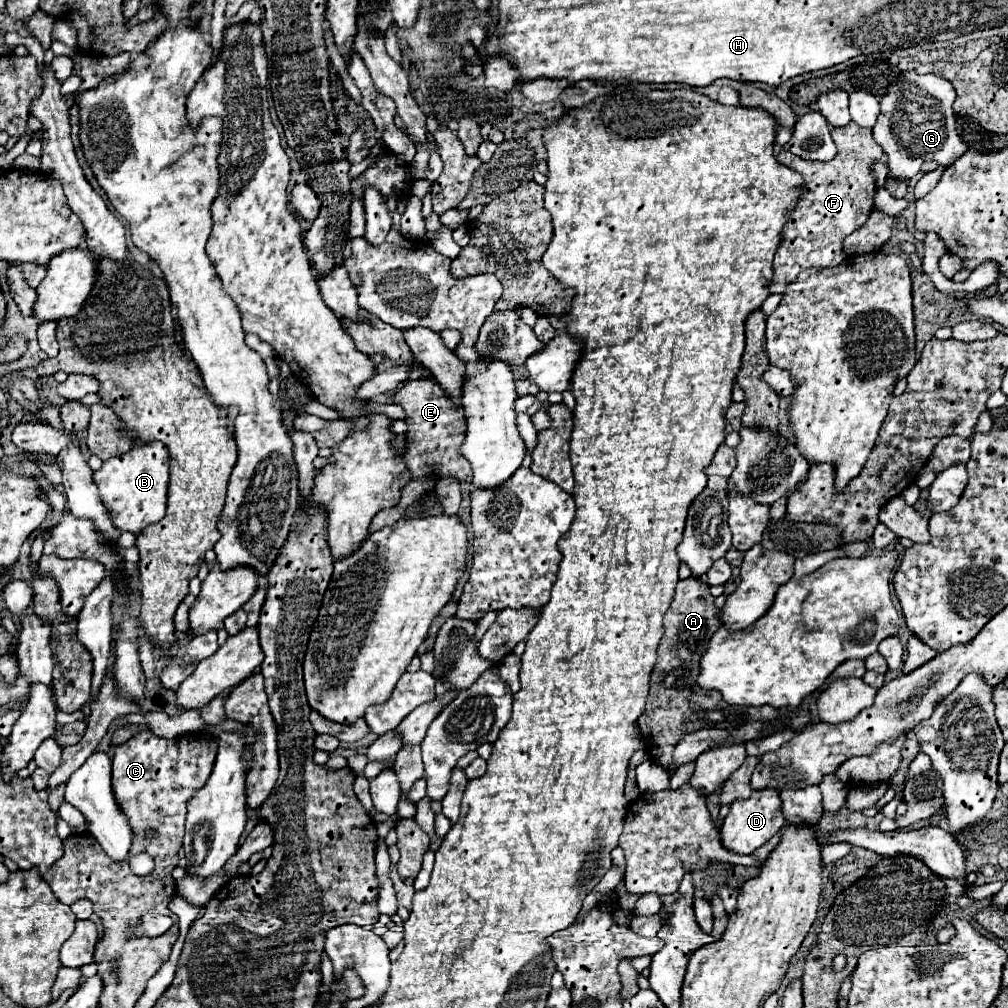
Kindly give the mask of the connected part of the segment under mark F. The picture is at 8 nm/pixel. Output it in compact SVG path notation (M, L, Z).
M853 121L845 127L835 127L831 135L837 145L837 155L831 161L801 159L787 149L777 155L777 161L801 173L805 183L775 251L773 293L783 293L805 269L823 269L841 263L847 257L843 251L843 239L857 227L863 227L873 211L875 181L871 179L869 165L883 157L881 147L875 143L871 129L859 127Z

